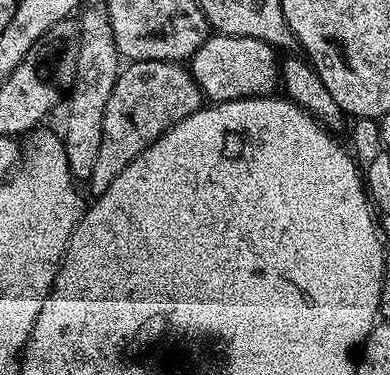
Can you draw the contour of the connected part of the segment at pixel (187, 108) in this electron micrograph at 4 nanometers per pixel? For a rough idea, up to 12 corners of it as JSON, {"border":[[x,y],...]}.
{"border":[[132,61],[104,107],[88,188],[108,191],[203,108],[185,64]]}

